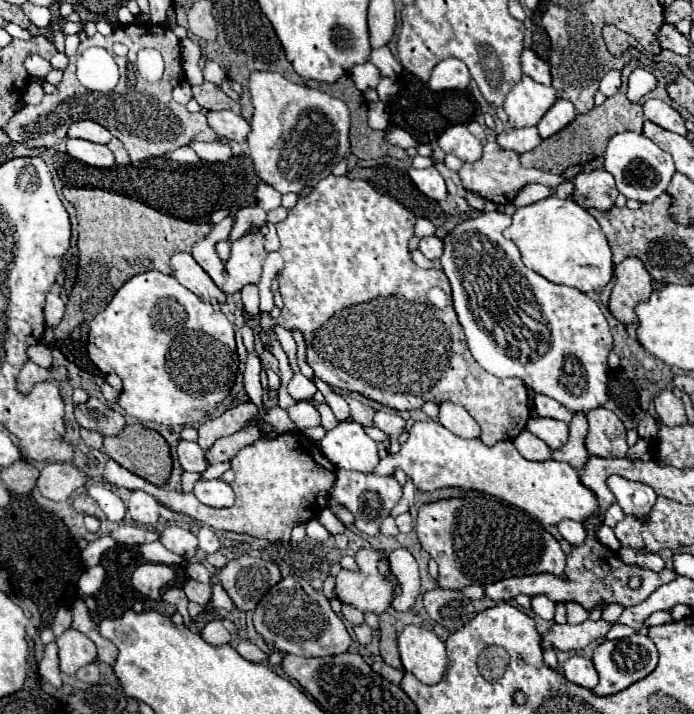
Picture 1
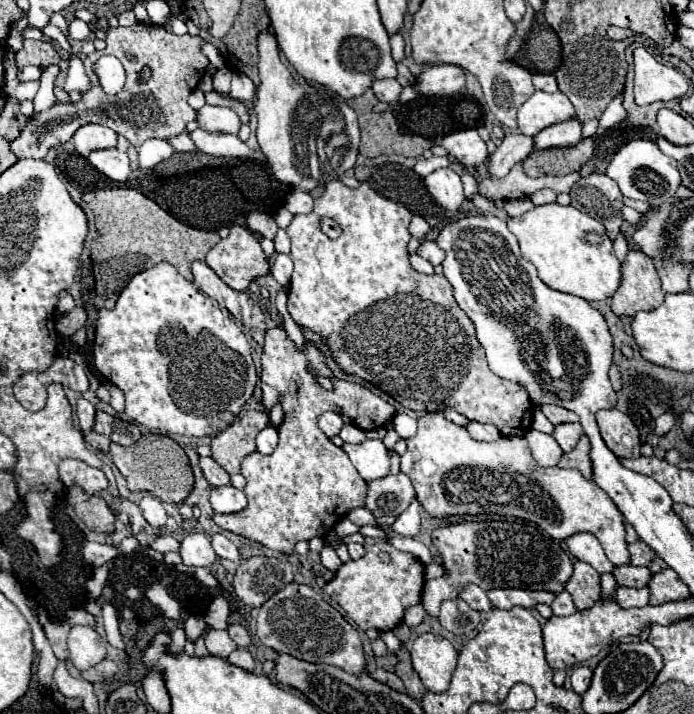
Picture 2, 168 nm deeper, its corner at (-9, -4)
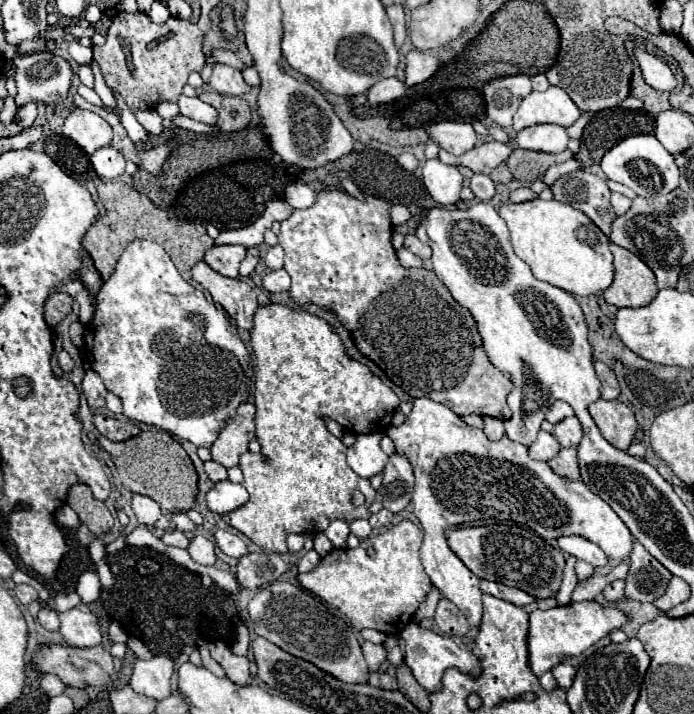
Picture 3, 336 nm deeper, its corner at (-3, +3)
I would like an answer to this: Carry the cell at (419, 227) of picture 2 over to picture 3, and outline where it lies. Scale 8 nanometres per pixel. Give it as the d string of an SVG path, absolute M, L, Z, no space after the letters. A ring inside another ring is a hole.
M392 205L390 207L390 219L394 225L400 225L400 223L406 223L410 219L410 211L406 205Z

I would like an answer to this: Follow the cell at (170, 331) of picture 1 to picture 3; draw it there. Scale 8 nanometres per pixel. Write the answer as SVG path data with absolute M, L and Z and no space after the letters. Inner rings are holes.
M142 239L132 241L124 249L124 253L122 253L122 257L120 257L120 261L116 265L114 275L102 285L102 289L96 295L96 301L98 301L96 303L96 315L94 315L94 319L86 327L86 351L88 351L88 359L90 359L92 369L102 377L106 389L110 393L114 393L116 397L120 397L122 407L124 407L122 409L124 417L128 417L132 421L146 423L146 425L160 427L162 431L166 431L170 435L176 435L180 439L186 439L186 441L194 443L196 447L210 449L212 443L216 441L216 437L220 435L222 427L230 419L234 419L238 405L248 399L248 393L250 393L250 377L252 377L250 367L248 367L248 349L244 347L242 339L238 337L236 325L230 321L230 317L226 315L226 311L224 309L216 309L216 305L212 301L208 301L206 295L198 287L194 287L188 281L184 281L180 277L180 273L176 271L172 259L168 257L168 253L158 243L154 243L154 241L142 241Z

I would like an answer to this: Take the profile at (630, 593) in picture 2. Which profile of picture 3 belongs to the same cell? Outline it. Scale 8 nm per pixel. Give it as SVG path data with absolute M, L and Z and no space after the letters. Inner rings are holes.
M634 541L634 551L630 557L630 569L626 575L626 597L636 601L654 603L664 595L672 573L656 561L642 543Z

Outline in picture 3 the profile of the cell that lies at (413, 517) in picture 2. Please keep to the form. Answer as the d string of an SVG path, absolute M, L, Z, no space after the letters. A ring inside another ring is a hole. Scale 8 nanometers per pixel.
M382 509L382 511L374 513L368 521L370 521L370 525L372 525L374 529L378 529L378 527L386 527L386 525L390 523L390 519L392 519L392 513L390 513L388 509Z

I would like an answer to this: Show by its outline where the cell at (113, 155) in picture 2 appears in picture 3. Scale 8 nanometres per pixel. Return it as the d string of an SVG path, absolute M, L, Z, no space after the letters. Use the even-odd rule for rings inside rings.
M102 147L102 149L98 149L90 157L90 161L92 161L94 171L100 177L108 177L108 179L120 177L124 173L124 165L126 165L122 153L118 149L114 149L114 147Z

